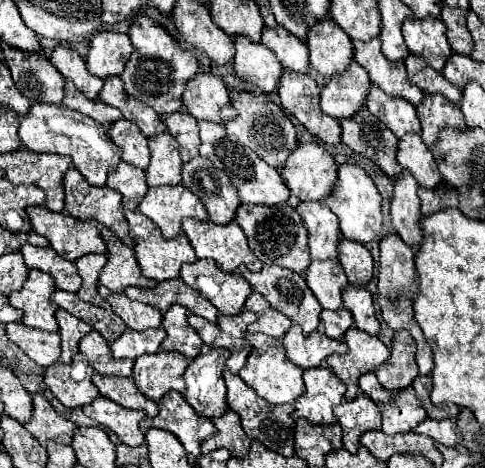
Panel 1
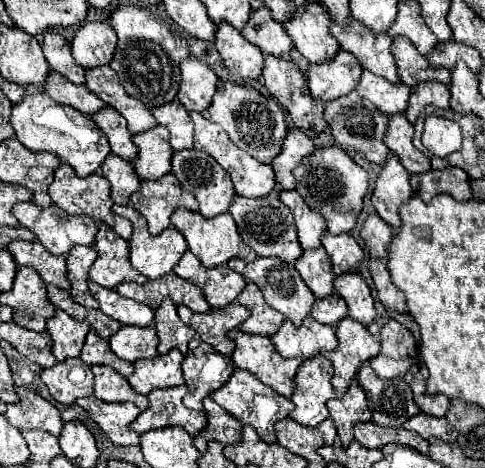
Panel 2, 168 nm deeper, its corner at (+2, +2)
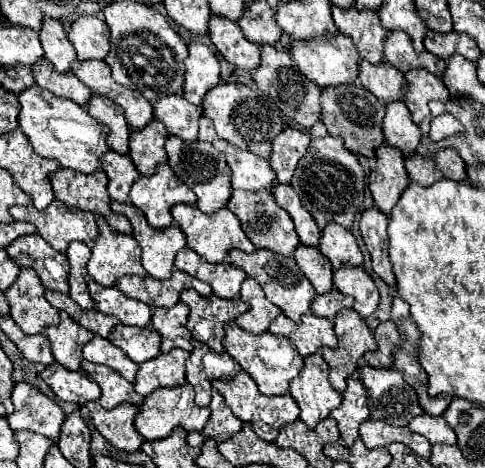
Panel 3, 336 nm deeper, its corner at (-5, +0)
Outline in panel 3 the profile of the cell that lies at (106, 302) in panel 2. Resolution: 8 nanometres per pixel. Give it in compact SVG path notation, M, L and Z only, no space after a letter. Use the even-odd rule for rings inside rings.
M88 281L90 297L96 301L96 307L104 315L114 315L124 325L136 325L136 327L148 327L150 323L150 307L128 299L118 287L100 287L96 281Z

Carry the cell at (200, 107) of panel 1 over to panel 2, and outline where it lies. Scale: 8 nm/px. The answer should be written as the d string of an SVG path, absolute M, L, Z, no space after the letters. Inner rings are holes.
M189 55L181 61L181 85L177 99L187 111L201 113L209 107L209 101L217 89L217 81L217 75L205 61Z

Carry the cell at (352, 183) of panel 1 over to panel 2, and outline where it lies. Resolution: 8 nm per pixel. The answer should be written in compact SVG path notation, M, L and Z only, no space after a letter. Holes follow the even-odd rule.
M331 145L331 147L317 147L311 155L307 155L305 159L301 159L301 165L297 165L293 169L293 175L295 175L295 191L305 199L305 203L319 211L325 221L327 221L327 231L331 235L339 235L339 233L349 233L353 227L355 227L355 221L357 221L357 215L361 211L361 205L363 205L363 195L367 191L367 183L369 183L369 177L367 177L367 171L363 167L359 167L339 145Z

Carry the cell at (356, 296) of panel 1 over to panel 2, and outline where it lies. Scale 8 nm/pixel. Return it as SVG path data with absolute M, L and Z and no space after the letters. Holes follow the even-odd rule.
M359 273L339 275L333 281L333 287L345 299L351 319L363 325L369 325L375 319L375 305L373 305L371 289Z

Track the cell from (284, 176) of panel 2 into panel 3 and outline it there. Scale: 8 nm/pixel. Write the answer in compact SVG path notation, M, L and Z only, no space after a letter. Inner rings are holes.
M286 127L276 139L274 139L274 149L270 157L270 165L278 177L280 183L290 183L296 165L300 157L304 157L308 145L310 145L310 135L292 127Z

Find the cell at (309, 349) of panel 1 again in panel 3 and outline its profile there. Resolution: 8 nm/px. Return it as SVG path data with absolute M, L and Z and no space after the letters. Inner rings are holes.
M306 313L302 317L300 325L296 325L286 315L280 315L272 321L268 331L274 335L280 335L280 337L288 337L302 357L318 353L324 347L336 347L336 343L338 343L332 321L320 319L312 313Z

